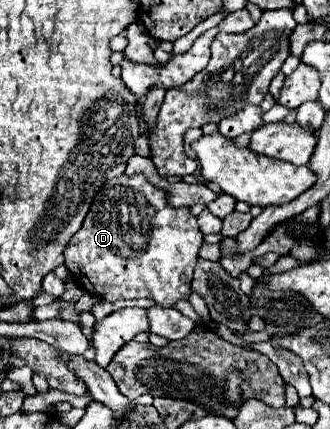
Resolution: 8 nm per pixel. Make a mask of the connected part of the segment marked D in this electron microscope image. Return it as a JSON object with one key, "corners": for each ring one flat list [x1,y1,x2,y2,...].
{"corners":[[141,174,133,178,119,176,107,180,103,190,95,196,83,226,65,248,65,266,71,270,83,290,107,302,123,298,151,298,163,308,173,308,175,302,187,300,193,292,191,278,201,244,203,234,199,230,197,218,191,216,189,208,171,208,167,204,167,194,149,184]]}

